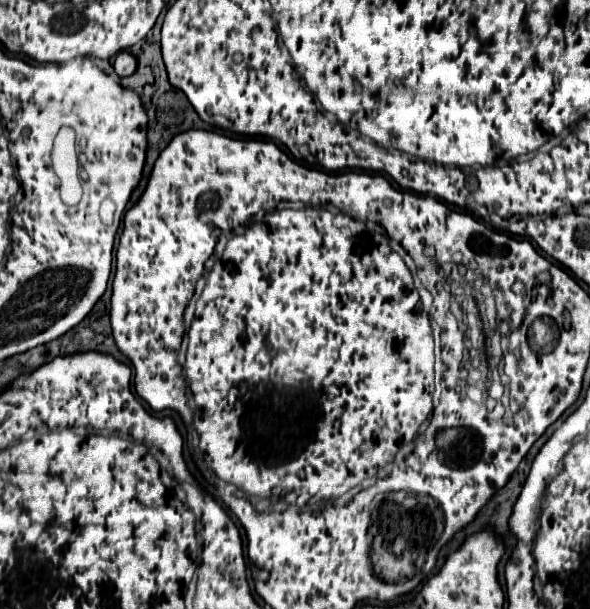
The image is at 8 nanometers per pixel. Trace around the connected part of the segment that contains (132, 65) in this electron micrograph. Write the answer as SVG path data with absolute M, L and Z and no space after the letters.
M120 52L116 56L116 62L114 62L114 72L120 76L120 78L126 78L126 76L132 76L136 72L136 58L128 52Z

